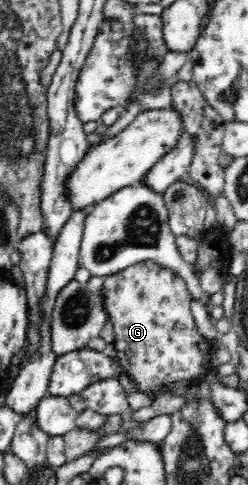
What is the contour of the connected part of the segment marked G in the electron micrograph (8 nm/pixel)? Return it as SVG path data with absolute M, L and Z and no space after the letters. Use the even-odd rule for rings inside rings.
M153 260L136 263L116 275L104 278L103 304L109 322L114 330L113 345L117 351L114 359L121 365L139 387L142 393L148 393L152 399L158 397L160 388L172 381L201 381L208 373L212 353L209 351L209 340L204 338L196 328L196 321L190 312L190 291L183 277L170 268Z

